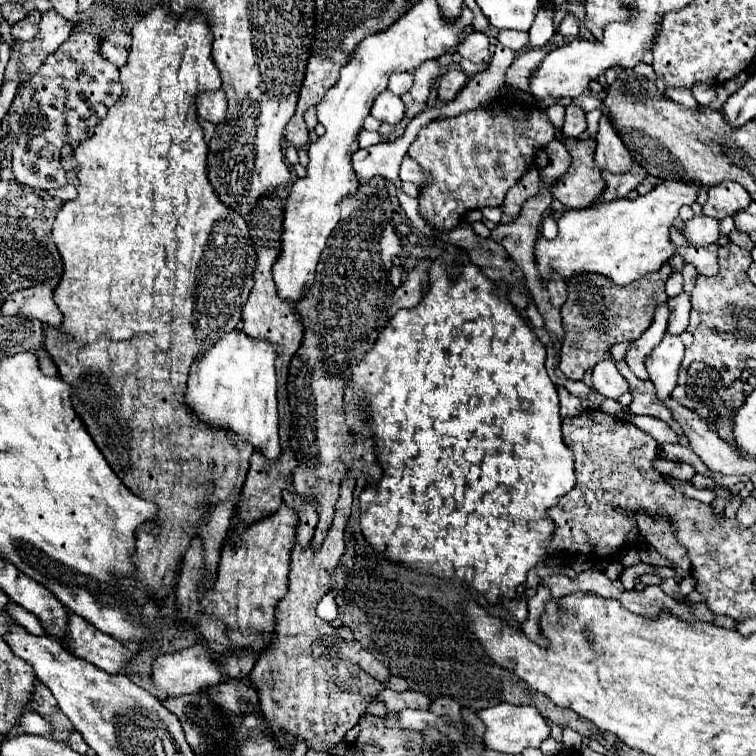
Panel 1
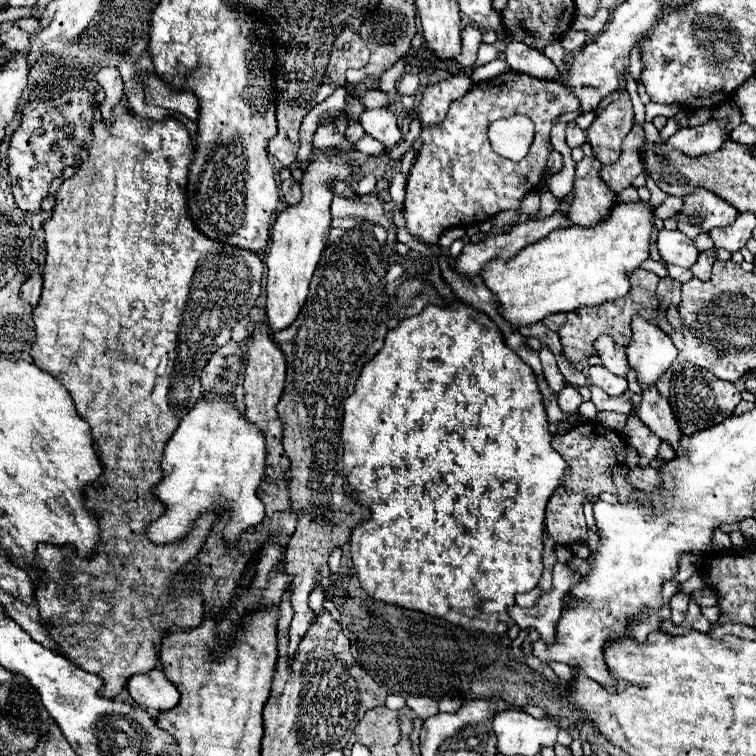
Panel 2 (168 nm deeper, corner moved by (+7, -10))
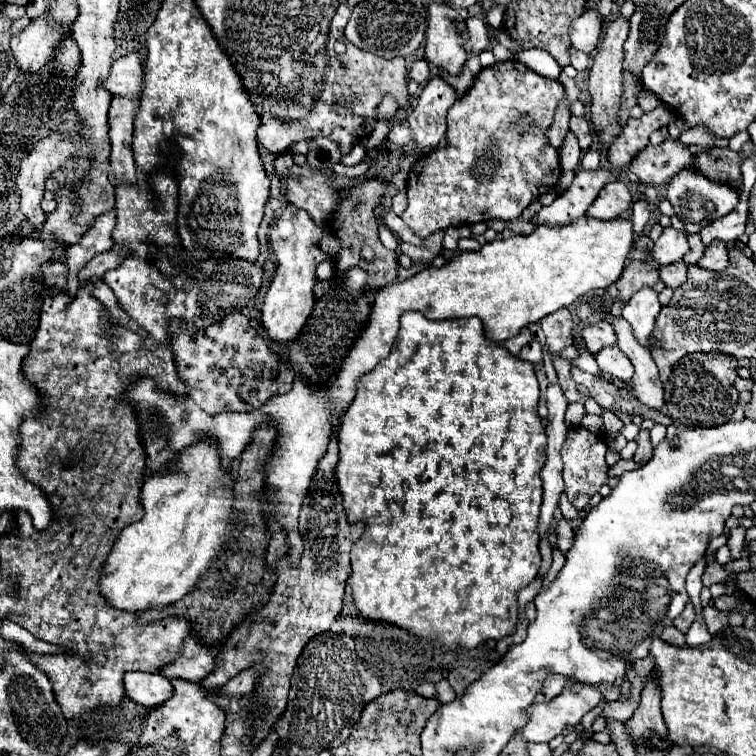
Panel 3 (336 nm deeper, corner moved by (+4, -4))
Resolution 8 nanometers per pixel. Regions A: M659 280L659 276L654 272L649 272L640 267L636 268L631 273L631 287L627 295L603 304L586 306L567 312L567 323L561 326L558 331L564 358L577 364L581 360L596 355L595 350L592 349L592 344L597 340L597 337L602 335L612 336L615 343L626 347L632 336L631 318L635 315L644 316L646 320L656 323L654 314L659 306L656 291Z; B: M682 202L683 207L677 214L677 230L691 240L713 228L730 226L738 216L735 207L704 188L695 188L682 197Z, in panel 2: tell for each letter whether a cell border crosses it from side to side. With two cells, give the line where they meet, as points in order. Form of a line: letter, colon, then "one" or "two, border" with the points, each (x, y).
A: one
B: one

